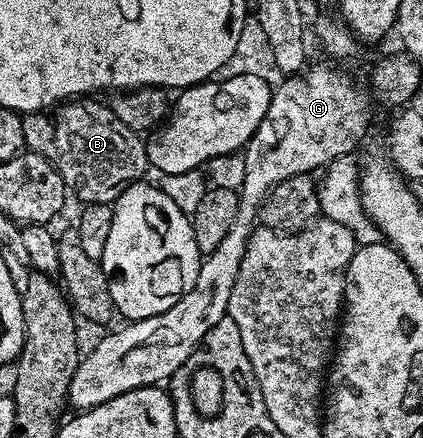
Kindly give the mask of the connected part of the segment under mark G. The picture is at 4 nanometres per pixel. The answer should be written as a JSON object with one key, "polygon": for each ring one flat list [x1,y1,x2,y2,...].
{"polygon":[[315,67,302,73,287,77,272,90,268,112,265,113,263,139,267,139,267,155,263,155,263,163,259,163,259,139,251,139,247,146,251,149,251,159,241,159,241,177,247,183,241,187,241,205,237,209,237,217,233,225,229,225,229,233,225,233,225,241,217,245,213,253,209,253,199,264,197,281,189,293,179,296,177,305,170,307,165,313,154,315,148,319,136,319,128,322,127,327,107,335,91,352,84,354,75,367,73,377,69,381,66,402,79,411,88,411,102,403,108,403,126,391,138,387,154,387,162,384,162,379,170,380,177,373,185,360,194,353,194,349,207,333,227,315,229,293,233,293,233,281,237,281,237,269,247,248,247,239,256,226,257,219,251,215,251,203,255,199,266,199,268,191,273,190,281,181,294,175,311,175,318,167,326,168,343,156,350,156,355,146,363,139,367,126,371,123,371,111,367,108,367,99,363,91,347,75,334,71,331,67]]}

